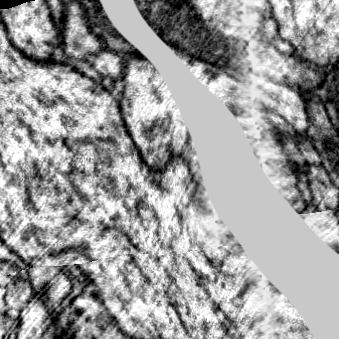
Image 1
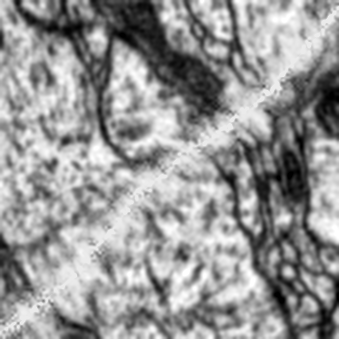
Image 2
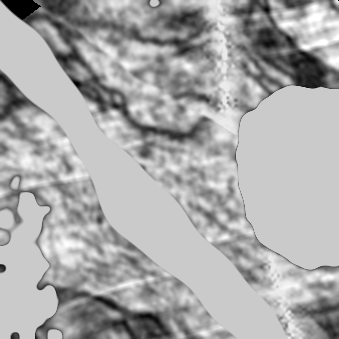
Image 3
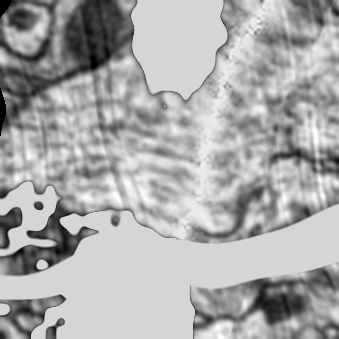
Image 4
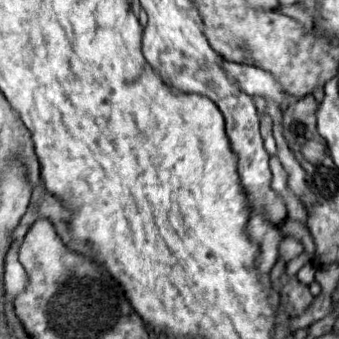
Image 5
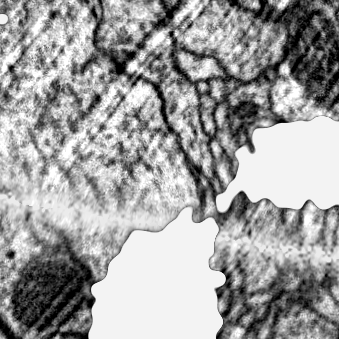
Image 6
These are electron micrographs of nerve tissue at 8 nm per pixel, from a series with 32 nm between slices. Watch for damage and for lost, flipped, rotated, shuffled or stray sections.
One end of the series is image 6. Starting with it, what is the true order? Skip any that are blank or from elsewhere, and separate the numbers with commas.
6, 5, 3, 4, 2, 1

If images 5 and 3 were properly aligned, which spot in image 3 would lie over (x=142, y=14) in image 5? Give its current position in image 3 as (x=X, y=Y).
(x=114, y=96)

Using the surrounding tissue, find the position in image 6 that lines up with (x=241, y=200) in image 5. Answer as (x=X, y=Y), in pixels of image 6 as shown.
(x=195, y=180)

